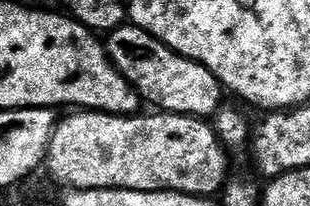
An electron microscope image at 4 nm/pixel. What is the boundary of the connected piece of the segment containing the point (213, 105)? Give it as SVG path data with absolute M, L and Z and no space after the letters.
M140 32L128 45L111 45L111 60L119 73L135 88L144 102L152 101L167 115L186 115L211 119L224 104L225 90L213 74L201 63L190 61L180 53L174 53L165 43L151 34Z

